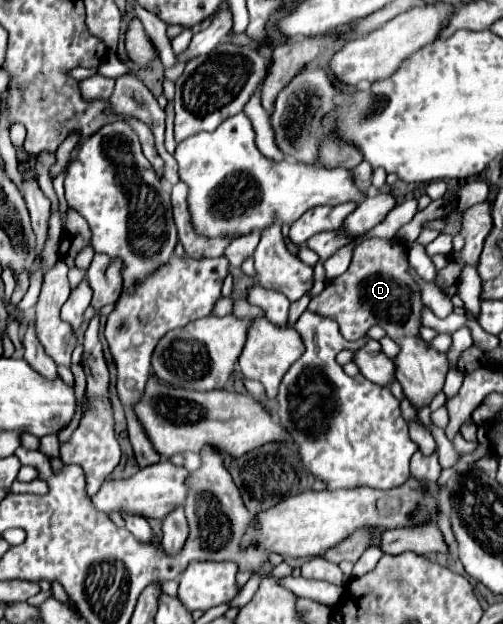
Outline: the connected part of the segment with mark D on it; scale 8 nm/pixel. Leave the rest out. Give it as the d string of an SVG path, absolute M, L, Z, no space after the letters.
M379 237L361 241L353 249L353 261L349 269L337 279L329 281L325 289L309 303L313 313L337 321L339 333L347 341L361 339L373 325L383 327L387 337L399 345L399 353L393 357L395 379L401 383L405 397L415 405L415 409L431 403L435 393L443 389L445 373L449 371L447 361L443 361L443 353L419 337L423 307L421 287L409 273L407 249L397 239Z

